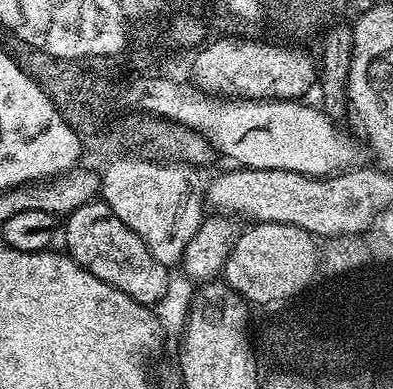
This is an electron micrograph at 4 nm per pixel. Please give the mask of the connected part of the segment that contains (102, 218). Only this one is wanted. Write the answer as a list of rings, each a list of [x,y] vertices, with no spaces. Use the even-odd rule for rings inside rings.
[[[101,200],[85,202],[80,208],[76,208],[72,213],[65,215],[66,222],[66,246],[65,253],[69,254],[75,262],[79,262],[92,276],[104,280],[104,284],[112,284],[124,296],[132,296],[141,306],[153,307],[156,302],[164,296],[165,286],[168,284],[171,275],[168,273],[168,267],[160,264],[152,252],[108,208],[108,204]]]

